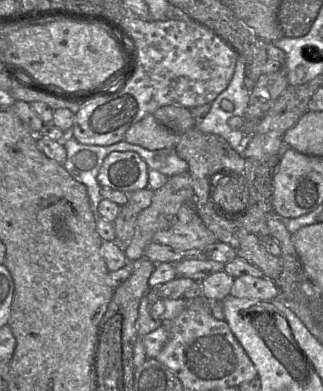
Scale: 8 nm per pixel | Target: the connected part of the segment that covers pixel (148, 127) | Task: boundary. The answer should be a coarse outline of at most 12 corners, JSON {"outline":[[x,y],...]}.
{"outline":[[149,114],[124,140],[153,151],[175,148],[178,136]]}

